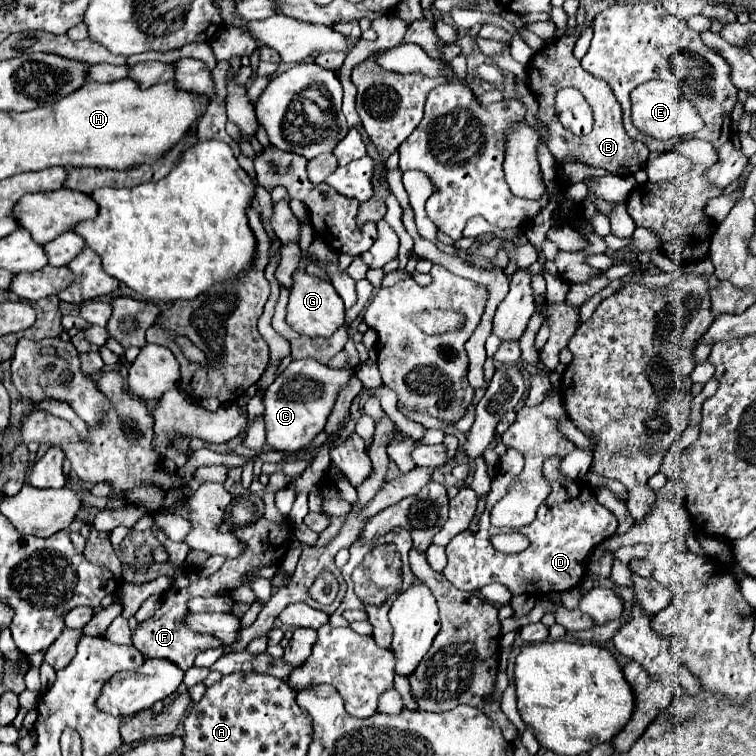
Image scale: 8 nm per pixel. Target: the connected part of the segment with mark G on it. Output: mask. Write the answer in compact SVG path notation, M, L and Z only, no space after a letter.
M297 270L295 278L293 278L293 290L289 294L289 304L287 304L287 324L303 336L309 338L329 338L335 330L339 330L345 324L345 308L343 308L343 300L339 298L339 294L335 292L335 288L327 282L321 280L317 276L311 276L307 272Z

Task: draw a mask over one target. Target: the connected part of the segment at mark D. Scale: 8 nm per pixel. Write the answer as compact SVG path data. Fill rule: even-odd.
M509 448L501 456L501 466L505 468L493 480L485 510L481 512L479 522L477 522L477 532L471 532L467 528L455 534L455 538L447 544L449 564L445 566L443 574L453 586L457 586L459 590L475 592L491 582L499 582L507 586L513 594L547 596L553 592L533 592L533 590L561 590L563 592L563 590L577 586L583 580L585 568L587 568L587 556L591 548L611 538L617 532L617 518L595 500L595 494L591 492L587 482L565 478L557 470L557 464L559 464L559 458L549 458L543 464L543 476L547 476L551 494L539 506L535 520L529 526L519 528L519 532L531 540L531 550L523 550L521 554L507 556L507 554L497 552L491 544L491 536L503 532L503 528L497 528L489 522L489 512L507 494L509 486L513 484L513 478L519 480L523 472L523 454L515 448Z

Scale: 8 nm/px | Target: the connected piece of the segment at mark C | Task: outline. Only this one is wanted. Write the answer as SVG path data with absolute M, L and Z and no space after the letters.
M315 358L293 360L263 394L266 443L273 450L281 452L295 452L309 446L313 438L323 432L339 390L347 386L351 374L351 364L345 368L329 368Z

